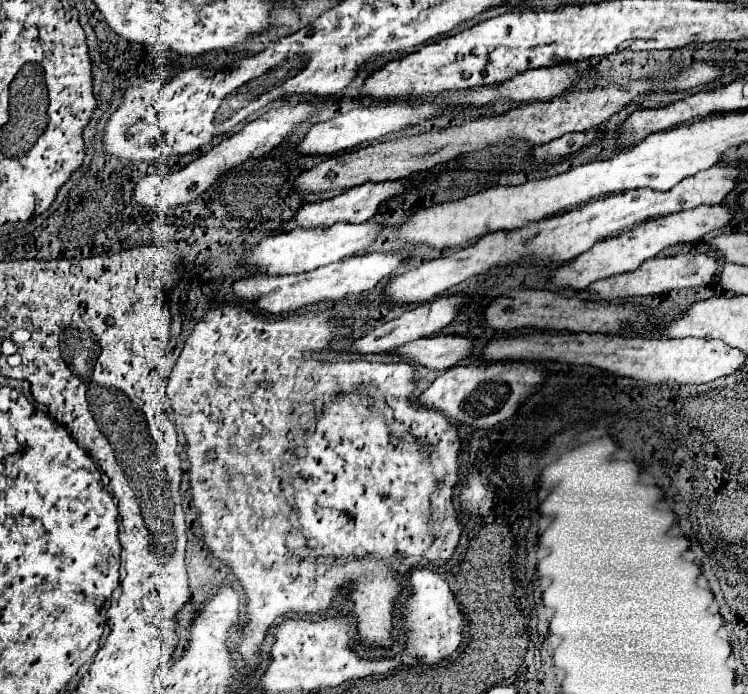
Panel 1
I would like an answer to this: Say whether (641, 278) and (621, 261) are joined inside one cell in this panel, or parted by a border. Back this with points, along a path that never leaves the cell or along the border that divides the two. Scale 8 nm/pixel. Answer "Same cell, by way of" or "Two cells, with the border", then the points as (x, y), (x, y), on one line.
Two cells, with the border (587, 289), (591, 284), (594, 284), (594, 281), (636, 271), (646, 261), (658, 256)

